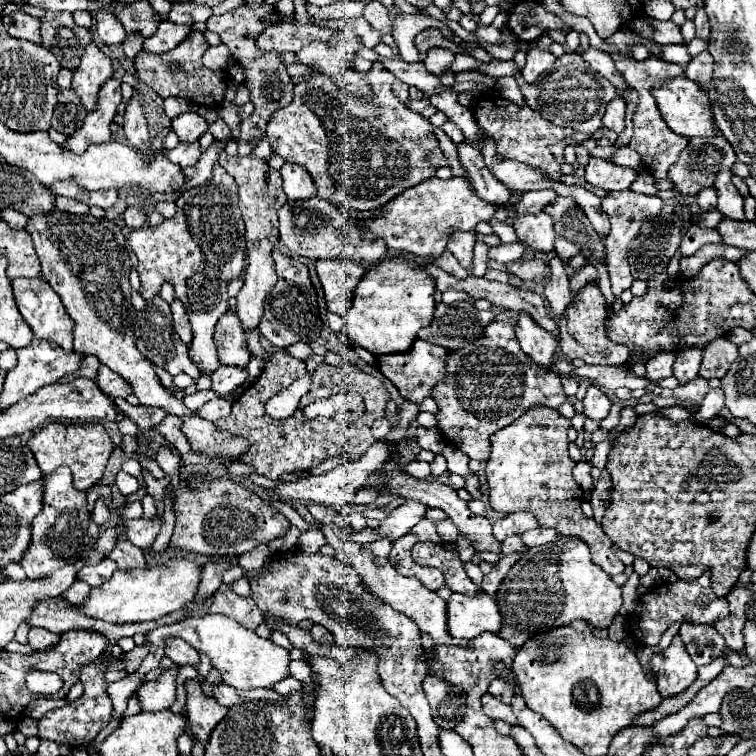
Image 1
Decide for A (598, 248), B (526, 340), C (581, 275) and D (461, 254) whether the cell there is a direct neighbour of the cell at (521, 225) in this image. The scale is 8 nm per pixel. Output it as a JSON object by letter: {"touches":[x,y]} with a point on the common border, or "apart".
{"A":{"touches":[552,226]},"B":"apart","C":"apart","D":"apart"}

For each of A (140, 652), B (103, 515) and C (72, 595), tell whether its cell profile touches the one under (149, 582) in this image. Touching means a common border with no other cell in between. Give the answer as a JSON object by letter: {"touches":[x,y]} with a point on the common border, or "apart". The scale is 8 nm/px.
{"A":"apart","B":"apart","C":{"touches":[86,597]}}

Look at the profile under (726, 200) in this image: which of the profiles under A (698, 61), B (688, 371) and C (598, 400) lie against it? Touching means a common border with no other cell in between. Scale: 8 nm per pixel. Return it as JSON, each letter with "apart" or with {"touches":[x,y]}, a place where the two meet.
{"A":"apart","B":"apart","C":"apart"}

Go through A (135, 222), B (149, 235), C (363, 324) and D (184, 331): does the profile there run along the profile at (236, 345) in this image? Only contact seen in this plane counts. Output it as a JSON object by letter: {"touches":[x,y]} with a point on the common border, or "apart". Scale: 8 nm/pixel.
{"A":"apart","B":{"touches":[213,334]},"C":"apart","D":"apart"}

